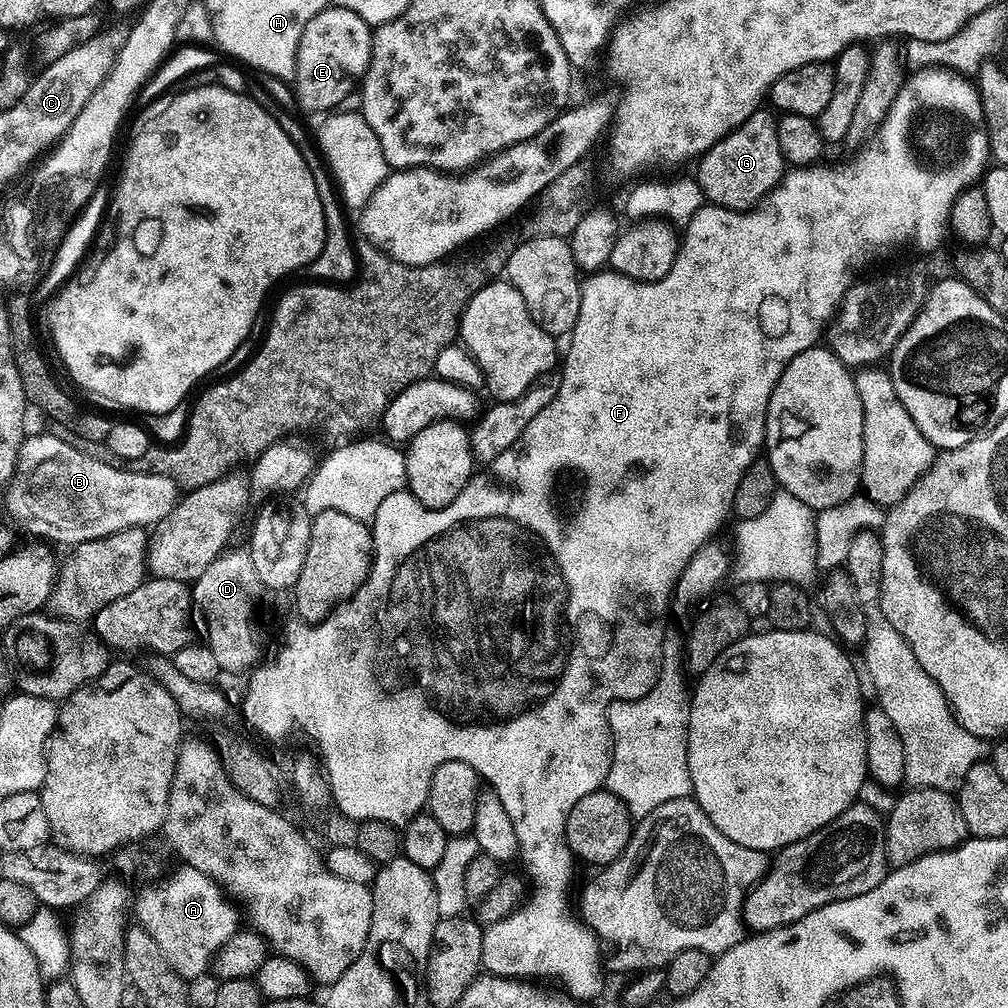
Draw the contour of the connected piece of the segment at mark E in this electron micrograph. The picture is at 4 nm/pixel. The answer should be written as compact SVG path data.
M329 6L310 18L298 42L294 81L296 100L306 111L327 113L340 105L357 87L370 66L372 34L373 29L358 18L354 10Z

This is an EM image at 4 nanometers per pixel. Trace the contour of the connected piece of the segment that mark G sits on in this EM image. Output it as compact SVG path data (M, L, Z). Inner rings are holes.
M754 110L742 126L726 134L699 157L694 177L705 201L729 212L747 212L756 207L784 176L784 155L778 146L777 117L771 111Z

